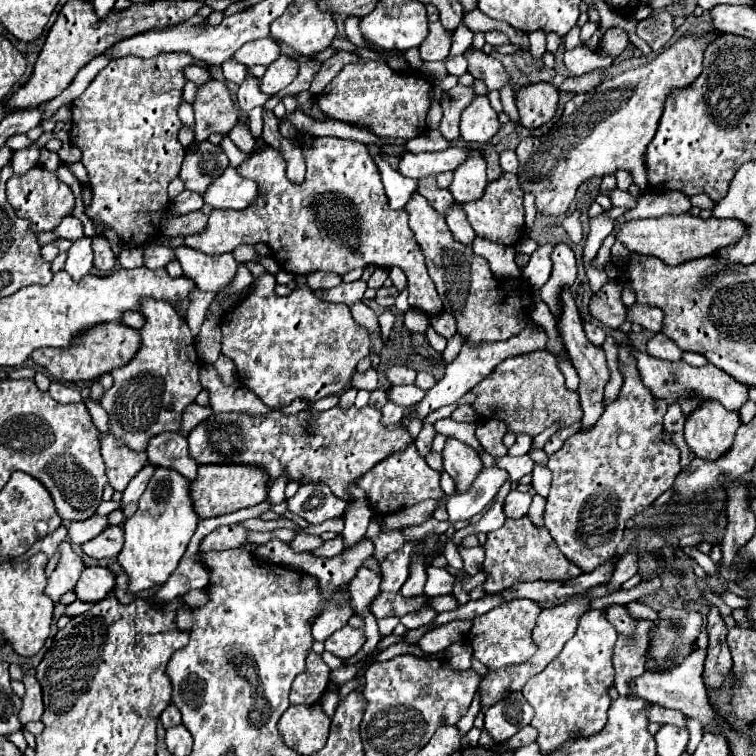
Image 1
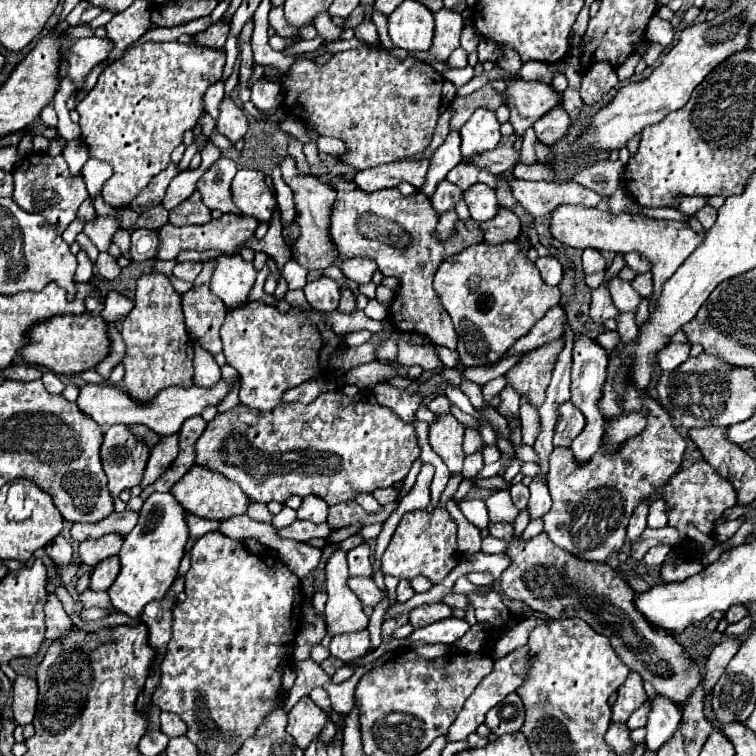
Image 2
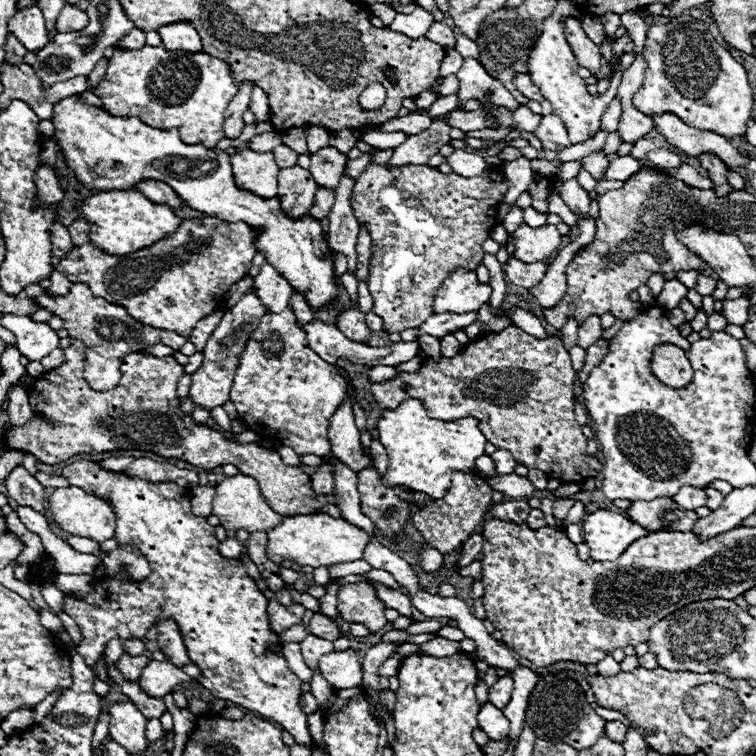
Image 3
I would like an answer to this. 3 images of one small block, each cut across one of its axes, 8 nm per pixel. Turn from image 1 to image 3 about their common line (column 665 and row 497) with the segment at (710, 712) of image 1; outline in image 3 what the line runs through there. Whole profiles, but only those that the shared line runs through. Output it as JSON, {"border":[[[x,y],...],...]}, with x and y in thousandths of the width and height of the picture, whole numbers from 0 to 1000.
{"border":[[[902,643],[902,648],[897,648],[892,656],[892,664],[907,669],[907,675],[921,675],[926,669],[934,669],[934,651],[915,643]]]}

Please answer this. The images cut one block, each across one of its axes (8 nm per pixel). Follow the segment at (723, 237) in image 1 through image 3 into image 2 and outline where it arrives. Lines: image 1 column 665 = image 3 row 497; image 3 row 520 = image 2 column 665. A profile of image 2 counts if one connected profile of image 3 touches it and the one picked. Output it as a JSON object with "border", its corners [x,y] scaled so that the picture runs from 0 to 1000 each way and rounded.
{"border":[[[743,270],[728,283],[728,307],[730,312],[757,328],[772,331],[786,328],[794,333],[844,333],[852,336],[862,347],[864,388],[858,396],[858,410],[865,407],[868,394],[876,385],[876,376],[894,360],[894,354],[918,333],[918,328],[929,320],[931,310],[918,310],[918,304],[905,294],[892,291],[865,291],[854,286],[836,286],[828,280],[807,283],[791,275],[775,272],[754,272]]]}

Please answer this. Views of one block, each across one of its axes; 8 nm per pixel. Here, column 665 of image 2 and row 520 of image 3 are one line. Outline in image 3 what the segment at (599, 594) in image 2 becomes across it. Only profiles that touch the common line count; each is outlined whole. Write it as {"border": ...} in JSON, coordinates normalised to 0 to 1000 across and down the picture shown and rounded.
{"border":[[[868,659],[860,664],[836,664],[831,672],[831,683],[836,690],[854,696],[857,704],[886,701],[886,704],[907,704],[915,701],[923,688],[918,675],[899,672],[889,659]]]}

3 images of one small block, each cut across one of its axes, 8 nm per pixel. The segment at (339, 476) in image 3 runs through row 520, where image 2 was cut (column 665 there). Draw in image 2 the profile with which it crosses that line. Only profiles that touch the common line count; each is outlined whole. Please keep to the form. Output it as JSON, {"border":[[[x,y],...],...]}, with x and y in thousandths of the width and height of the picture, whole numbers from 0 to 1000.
{"border":[[[884,455],[870,471],[870,481],[878,492],[894,489],[902,479],[910,476],[910,466],[913,466],[913,455]]]}

